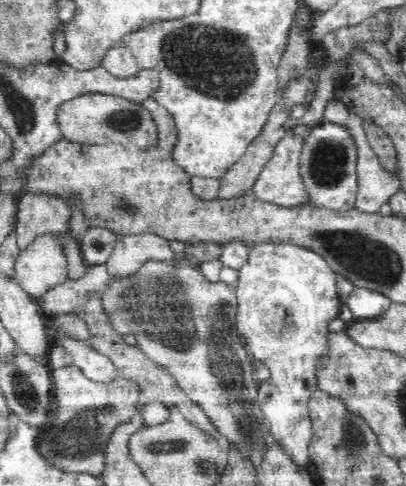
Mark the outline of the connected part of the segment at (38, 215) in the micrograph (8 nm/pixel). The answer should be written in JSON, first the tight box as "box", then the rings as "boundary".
{"box":[17,194,72,252],"boundary":[[[25,194],[17,202],[17,245],[24,252],[38,236],[62,236],[70,228],[72,209],[55,194]]]}

